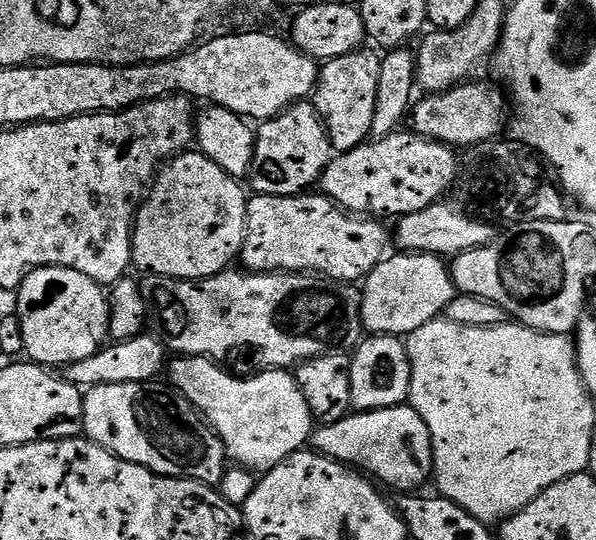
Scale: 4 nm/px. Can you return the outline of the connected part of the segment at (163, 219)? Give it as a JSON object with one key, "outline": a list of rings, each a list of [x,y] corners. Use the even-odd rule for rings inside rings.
{"outline":[[[185,151],[169,160],[157,172],[154,178],[154,184],[147,194],[146,200],[141,204],[135,218],[134,228],[132,230],[132,260],[135,268],[145,269],[143,272],[157,277],[170,277],[178,281],[200,281],[203,277],[213,277],[224,272],[239,258],[240,248],[244,245],[244,234],[248,232],[248,202],[249,198],[244,197],[244,189],[239,180],[235,177],[229,177],[218,163],[211,161],[206,154],[199,151]]]}

